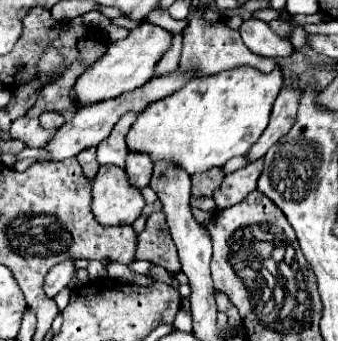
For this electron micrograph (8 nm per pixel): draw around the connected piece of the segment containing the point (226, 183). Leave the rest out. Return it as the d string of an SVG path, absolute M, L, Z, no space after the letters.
M263 159L249 163L243 169L237 169L231 175L225 175L221 187L213 193L215 205L219 209L231 207L235 203L241 203L241 199L245 199L251 191L255 191L257 175L261 173L261 163L263 163Z

